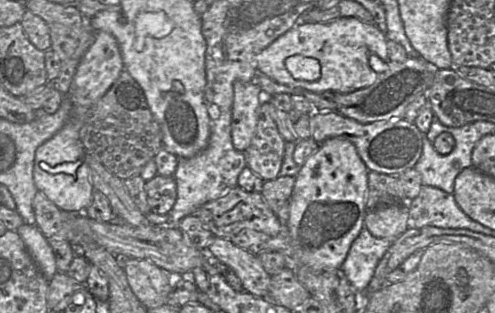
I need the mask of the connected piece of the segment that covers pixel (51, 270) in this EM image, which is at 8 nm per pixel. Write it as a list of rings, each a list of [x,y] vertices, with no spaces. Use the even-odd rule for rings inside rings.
[[[26,223],[22,224],[16,232],[43,275],[47,279],[52,278],[58,270],[53,249],[44,234],[36,225]]]

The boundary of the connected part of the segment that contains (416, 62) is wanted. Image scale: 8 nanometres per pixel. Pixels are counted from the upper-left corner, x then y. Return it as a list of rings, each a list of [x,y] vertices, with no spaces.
[[[407,57],[403,62],[383,61],[388,68],[377,74],[375,82],[365,88],[351,93],[335,93],[336,111],[347,118],[362,124],[383,122],[403,118],[407,106],[418,95],[426,95],[433,82],[435,73],[439,70],[435,65],[420,57]]]

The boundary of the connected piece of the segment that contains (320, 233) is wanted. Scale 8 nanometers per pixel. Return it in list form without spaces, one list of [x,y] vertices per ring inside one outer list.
[[[330,138],[319,145],[316,152],[306,160],[295,176],[287,227],[298,258],[314,272],[340,269],[352,242],[364,227],[364,218],[367,213],[368,173],[369,170],[358,155],[353,143]]]

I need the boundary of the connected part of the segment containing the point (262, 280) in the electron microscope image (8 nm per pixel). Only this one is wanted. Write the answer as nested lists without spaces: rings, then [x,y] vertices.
[[[219,237],[212,238],[207,248],[207,253],[213,261],[219,261],[229,266],[234,271],[237,277],[241,280],[243,289],[246,292],[258,297],[268,296],[271,276],[266,273],[257,255],[236,246],[229,240]]]

